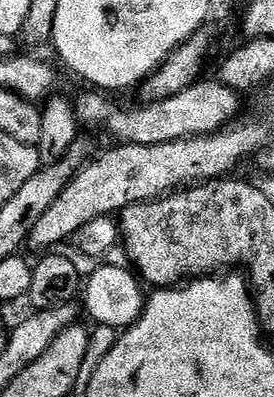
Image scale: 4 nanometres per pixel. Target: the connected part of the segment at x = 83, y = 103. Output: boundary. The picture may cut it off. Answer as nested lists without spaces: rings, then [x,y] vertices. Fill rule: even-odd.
[[[201,78],[170,98],[136,102],[133,108],[111,100],[108,97],[111,95],[103,91],[88,90],[85,96],[75,97],[76,119],[83,127],[85,124],[88,128],[97,128],[98,131],[113,136],[113,141],[122,144],[154,146],[183,140],[186,136],[211,136],[213,132],[219,132],[225,124],[232,123],[241,115],[240,96],[235,92],[237,89],[227,83],[221,83]]]

